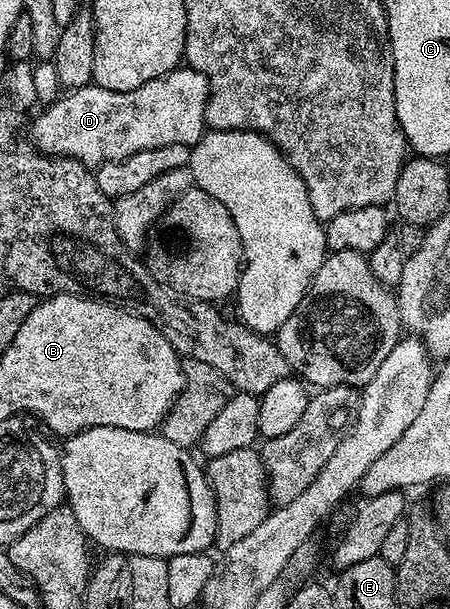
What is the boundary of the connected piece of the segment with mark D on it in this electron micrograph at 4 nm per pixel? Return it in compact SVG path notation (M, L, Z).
M179 65L173 71L164 73L160 77L156 77L152 81L148 81L144 85L140 85L136 89L128 89L127 91L113 91L112 89L104 89L97 85L89 87L77 87L74 91L66 91L61 97L54 100L45 108L43 115L38 115L34 119L34 135L32 134L32 142L44 155L63 155L69 159L75 159L86 164L91 169L96 169L102 163L111 163L112 161L120 161L124 157L132 157L132 153L140 153L144 149L160 149L160 145L184 145L188 148L194 148L201 141L203 135L206 134L208 128L206 126L206 106L208 105L208 97L210 96L210 83L204 77L204 73L195 71L189 65Z

